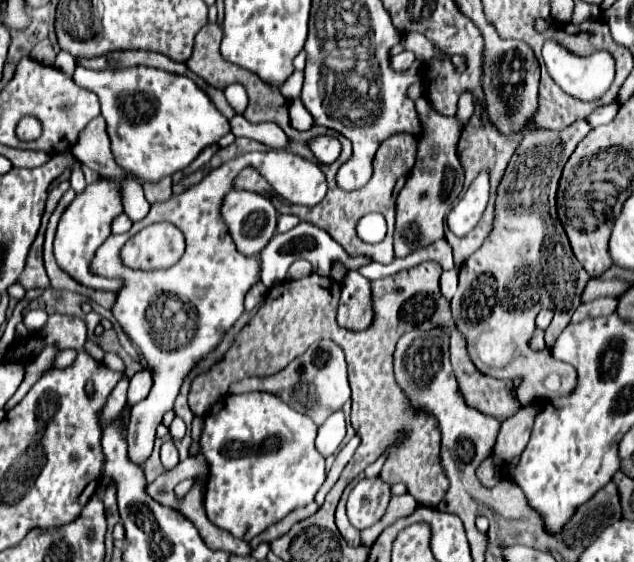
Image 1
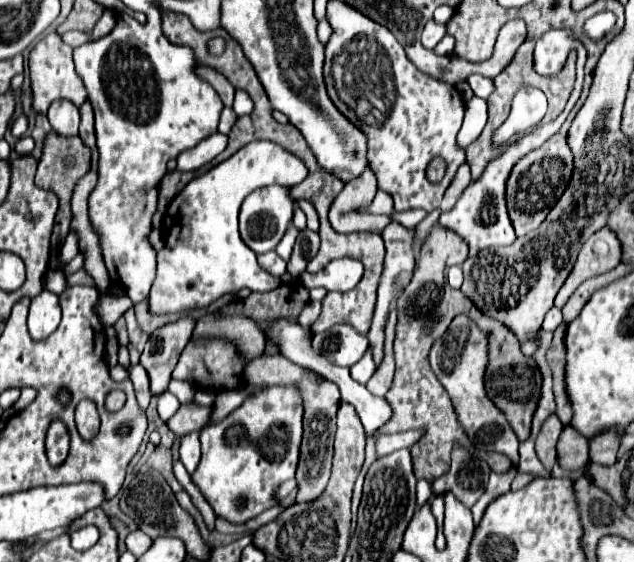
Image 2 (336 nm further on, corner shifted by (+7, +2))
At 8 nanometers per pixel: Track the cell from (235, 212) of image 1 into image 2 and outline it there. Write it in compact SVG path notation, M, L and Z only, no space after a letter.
M279 185L261 187L261 189L255 189L251 195L247 195L239 213L239 231L241 231L243 243L255 253L273 251L293 219L293 203L295 201L289 197L289 189Z

